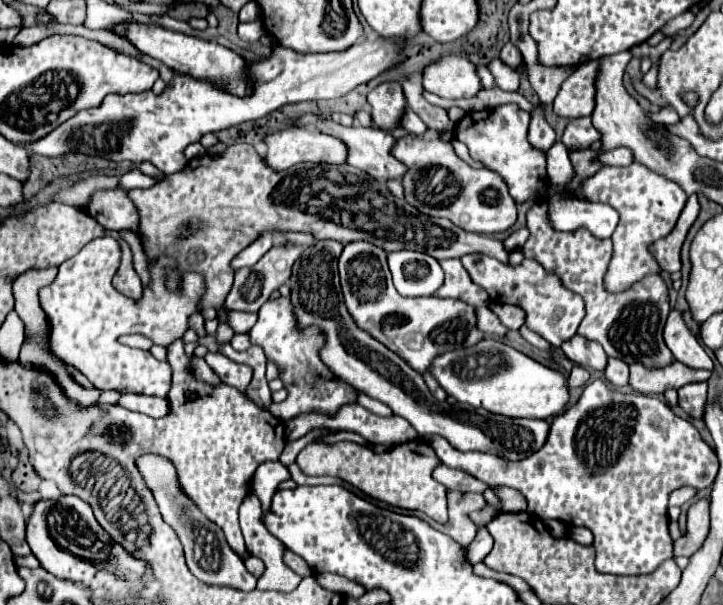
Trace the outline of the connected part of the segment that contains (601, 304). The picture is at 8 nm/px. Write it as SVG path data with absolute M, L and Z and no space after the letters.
M535 204L527 214L527 228L531 232L527 244L523 246L525 258L535 258L547 270L553 270L563 284L577 292L585 300L585 318L579 326L579 334L597 340L607 356L619 358L627 364L639 362L645 368L665 368L673 364L673 354L663 340L665 320L669 316L669 296L667 284L659 274L651 274L637 282L629 292L607 294L603 290L603 276L611 258L611 240L599 240L587 230L577 232L557 232L547 222L547 204Z

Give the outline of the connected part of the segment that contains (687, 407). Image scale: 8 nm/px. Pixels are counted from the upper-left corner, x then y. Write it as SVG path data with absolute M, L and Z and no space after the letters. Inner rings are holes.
M707 382L685 384L679 390L679 406L691 416L701 420L707 406Z

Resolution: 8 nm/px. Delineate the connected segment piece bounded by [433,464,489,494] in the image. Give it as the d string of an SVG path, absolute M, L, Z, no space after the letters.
M445 464L437 466L437 470L433 472L433 478L437 482L441 482L447 490L461 490L461 492L475 492L475 494L483 494L489 486L485 486L485 482L477 480L475 476L463 472L463 470L455 470L455 468L447 468Z

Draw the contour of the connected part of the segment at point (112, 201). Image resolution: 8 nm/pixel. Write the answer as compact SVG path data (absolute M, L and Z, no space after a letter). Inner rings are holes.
M115 188L107 192L95 192L85 212L93 216L107 230L129 228L137 232L137 210L127 198L127 192Z

